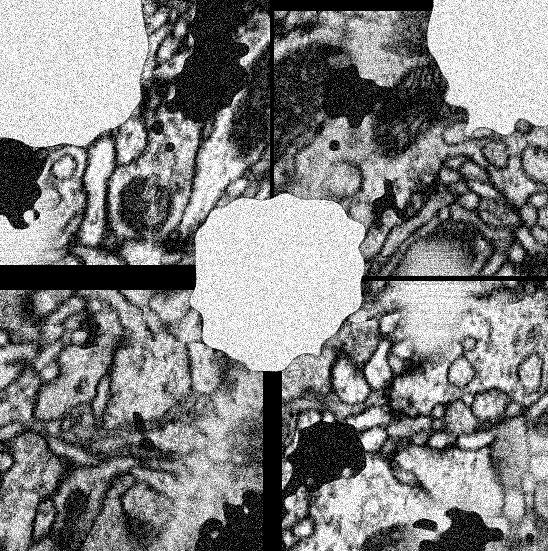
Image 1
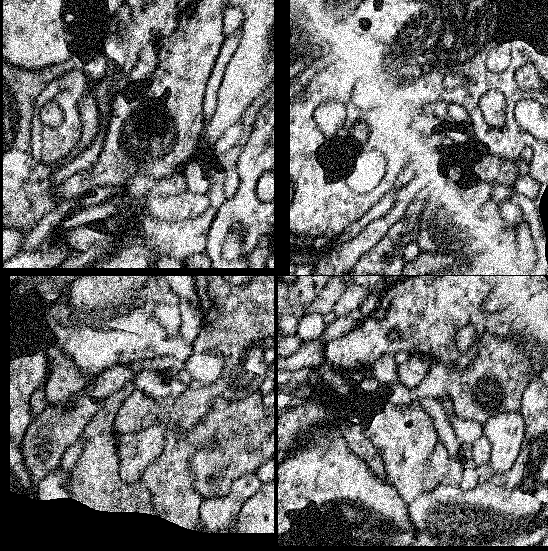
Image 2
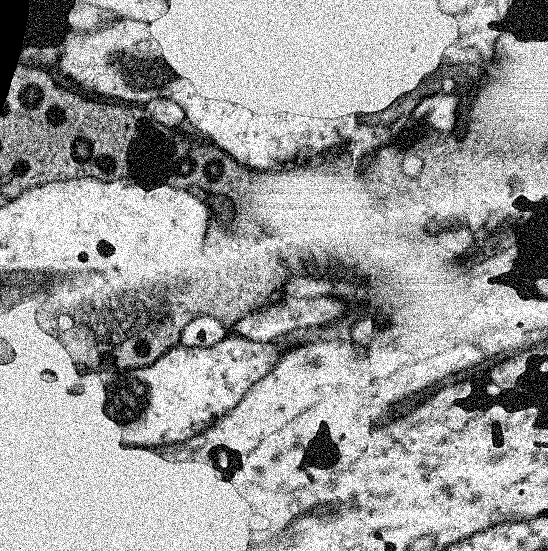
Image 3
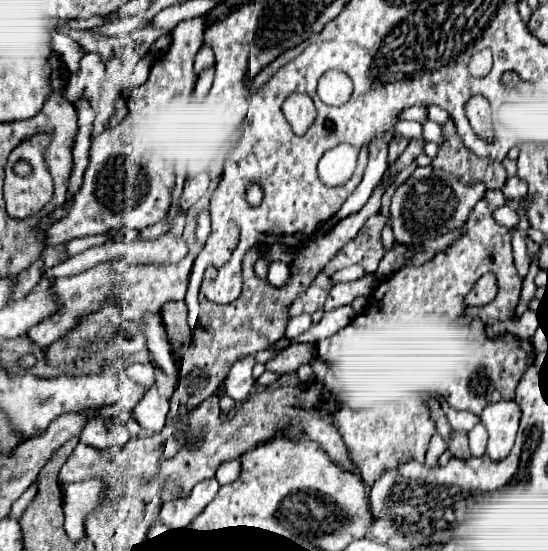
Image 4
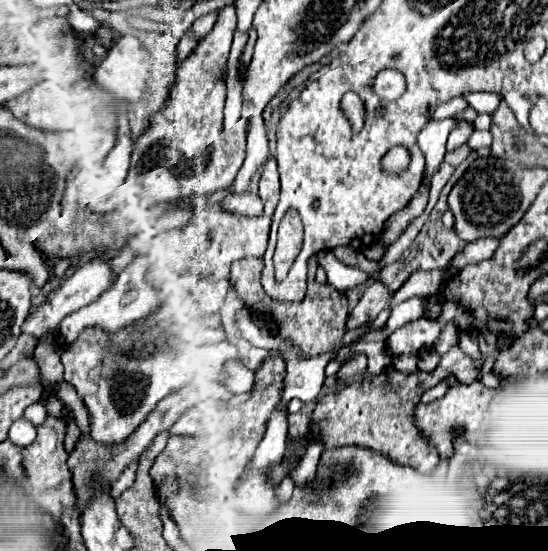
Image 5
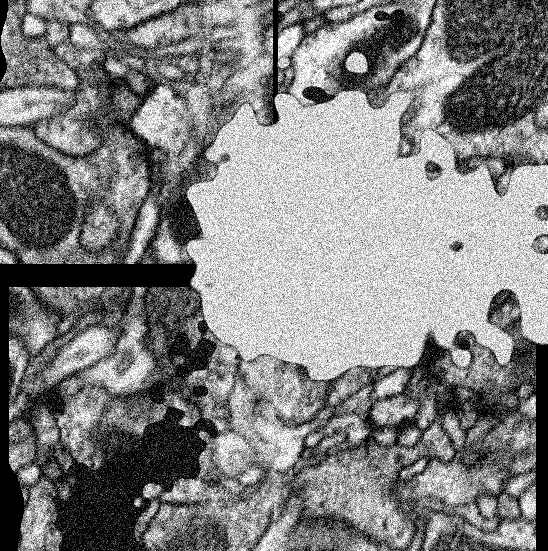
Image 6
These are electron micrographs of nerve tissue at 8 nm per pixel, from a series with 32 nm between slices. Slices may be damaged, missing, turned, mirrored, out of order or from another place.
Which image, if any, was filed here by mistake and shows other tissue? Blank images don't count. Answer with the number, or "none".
3

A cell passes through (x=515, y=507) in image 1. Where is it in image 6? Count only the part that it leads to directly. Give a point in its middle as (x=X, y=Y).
(x=487, y=505)

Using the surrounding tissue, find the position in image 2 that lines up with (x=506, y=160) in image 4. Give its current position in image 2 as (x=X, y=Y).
(x=521, y=158)

